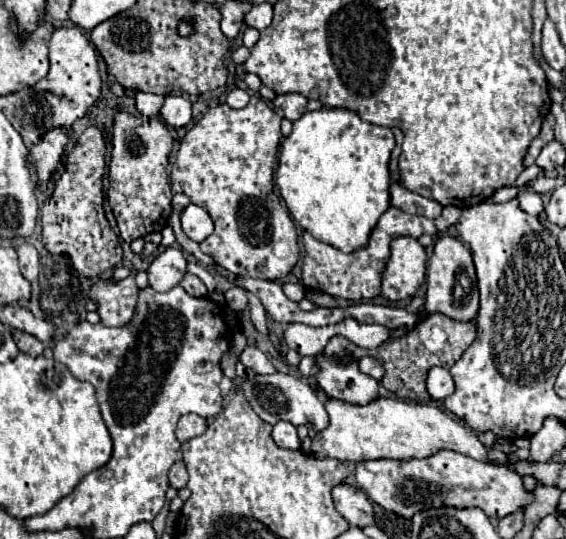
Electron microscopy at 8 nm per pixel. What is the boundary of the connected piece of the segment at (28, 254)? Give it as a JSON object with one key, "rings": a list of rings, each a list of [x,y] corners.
{"rings":[[[25,242],[17,248],[17,254],[19,254],[19,266],[21,266],[21,274],[33,282],[39,274],[39,252],[33,244]]]}

